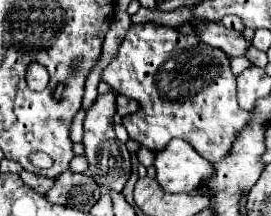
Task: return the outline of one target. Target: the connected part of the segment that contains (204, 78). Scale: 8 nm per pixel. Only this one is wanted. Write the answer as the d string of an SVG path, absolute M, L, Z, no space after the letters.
M138 23L128 29L118 57L104 69L102 81L140 103L140 113L126 117L124 127L132 141L150 151L162 151L170 139L180 137L204 159L220 161L230 151L232 137L250 117L238 107L236 77L222 49L156 23Z

